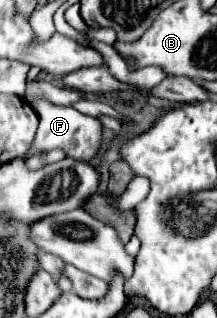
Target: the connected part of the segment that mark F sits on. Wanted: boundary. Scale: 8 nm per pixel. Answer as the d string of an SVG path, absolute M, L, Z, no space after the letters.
M43 96L35 98L31 102L31 108L35 108L35 114L39 116L39 128L37 128L37 138L33 142L33 148L27 156L31 156L33 152L45 152L45 150L61 148L61 150L65 150L67 156L89 162L99 154L101 142L103 142L103 124L99 118L85 116L85 114L77 112L73 106L57 106Z

